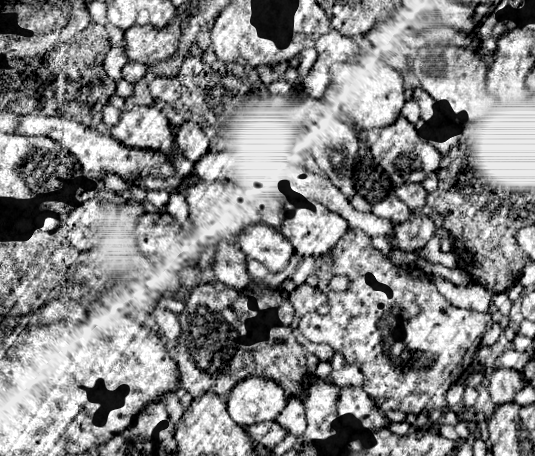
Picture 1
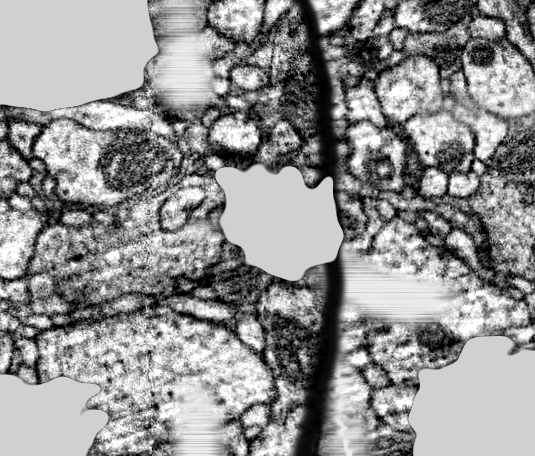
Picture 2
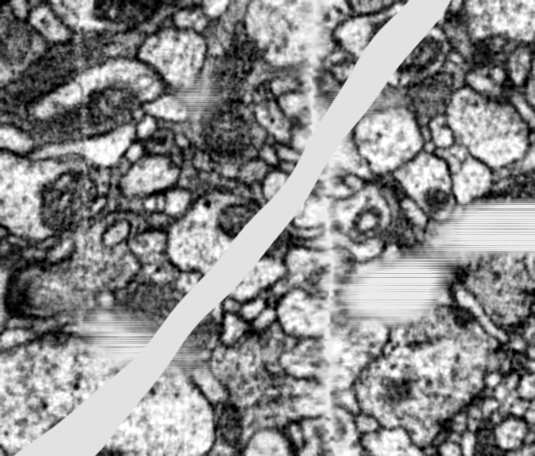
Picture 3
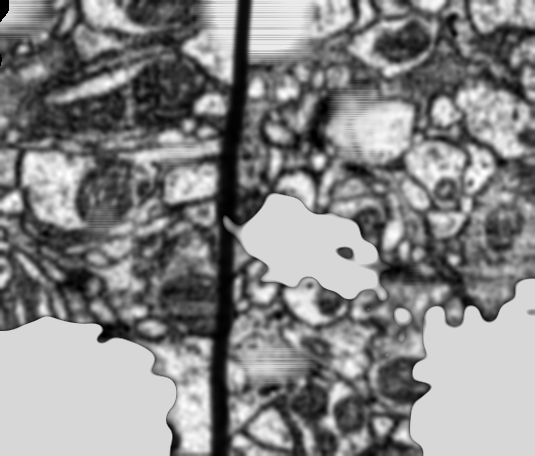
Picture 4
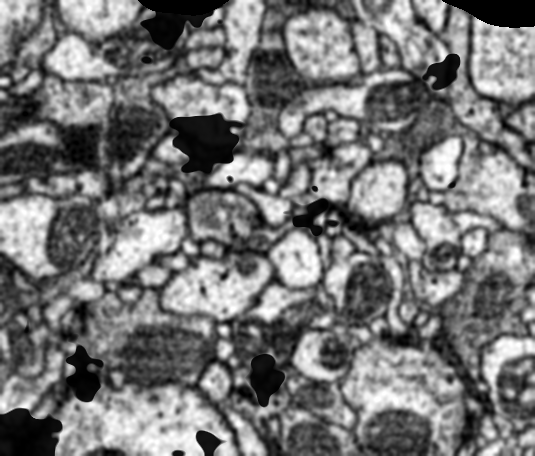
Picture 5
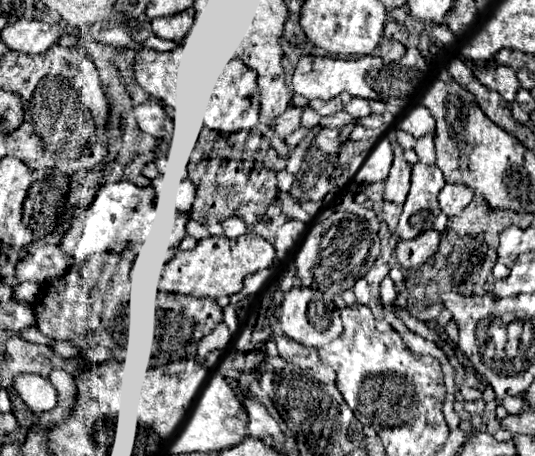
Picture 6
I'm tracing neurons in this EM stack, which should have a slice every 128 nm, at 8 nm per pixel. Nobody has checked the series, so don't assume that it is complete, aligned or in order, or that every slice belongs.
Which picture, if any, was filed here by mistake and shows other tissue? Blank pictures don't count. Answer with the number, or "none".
none

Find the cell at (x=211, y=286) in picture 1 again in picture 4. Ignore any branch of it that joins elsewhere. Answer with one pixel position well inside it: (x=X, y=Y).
(x=253, y=338)

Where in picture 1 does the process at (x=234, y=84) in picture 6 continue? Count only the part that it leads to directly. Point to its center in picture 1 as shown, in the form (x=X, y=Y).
(x=138, y=3)

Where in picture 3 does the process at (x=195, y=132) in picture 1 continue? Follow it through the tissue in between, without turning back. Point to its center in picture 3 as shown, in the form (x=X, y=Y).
(x=202, y=162)

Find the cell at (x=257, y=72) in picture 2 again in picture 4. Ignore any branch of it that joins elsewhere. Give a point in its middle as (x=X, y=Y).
(x=211, y=105)

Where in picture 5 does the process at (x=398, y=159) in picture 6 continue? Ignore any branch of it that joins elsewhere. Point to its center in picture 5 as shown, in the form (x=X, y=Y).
(x=405, y=237)

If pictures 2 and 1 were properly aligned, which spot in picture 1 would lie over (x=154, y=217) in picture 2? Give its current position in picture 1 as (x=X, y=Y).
(x=68, y=231)

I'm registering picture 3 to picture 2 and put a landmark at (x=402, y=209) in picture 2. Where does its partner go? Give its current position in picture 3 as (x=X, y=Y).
(x=388, y=248)

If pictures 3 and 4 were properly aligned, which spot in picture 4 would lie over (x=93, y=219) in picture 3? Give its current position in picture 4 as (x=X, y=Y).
(x=143, y=208)

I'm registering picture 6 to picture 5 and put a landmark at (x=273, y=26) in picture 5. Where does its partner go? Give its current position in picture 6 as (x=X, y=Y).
(x=288, y=2)

